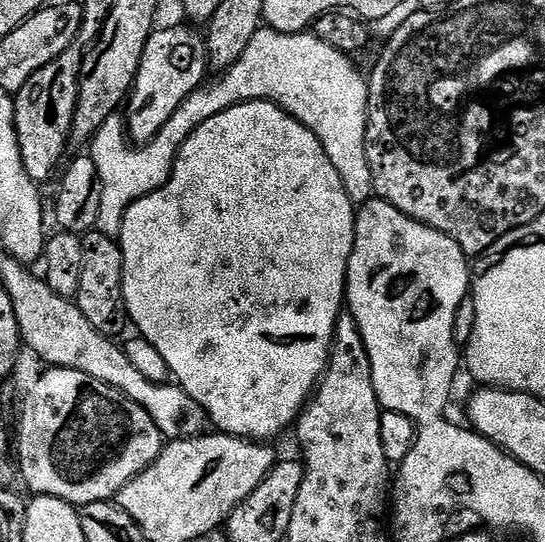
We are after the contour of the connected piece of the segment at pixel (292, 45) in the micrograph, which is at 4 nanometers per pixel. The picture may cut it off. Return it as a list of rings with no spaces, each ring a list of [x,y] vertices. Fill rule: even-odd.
[[[274,32],[274,48],[266,48],[262,52],[262,76],[254,80],[253,99],[271,100],[279,104],[289,116],[296,118],[308,130],[320,138],[328,158],[332,158],[332,166],[336,166],[336,174],[344,182],[344,190],[348,198],[356,206],[361,206],[374,196],[372,170],[368,166],[366,153],[366,115],[370,109],[370,85],[367,77],[358,73],[351,57],[345,52],[328,46],[320,37],[305,32]]]

